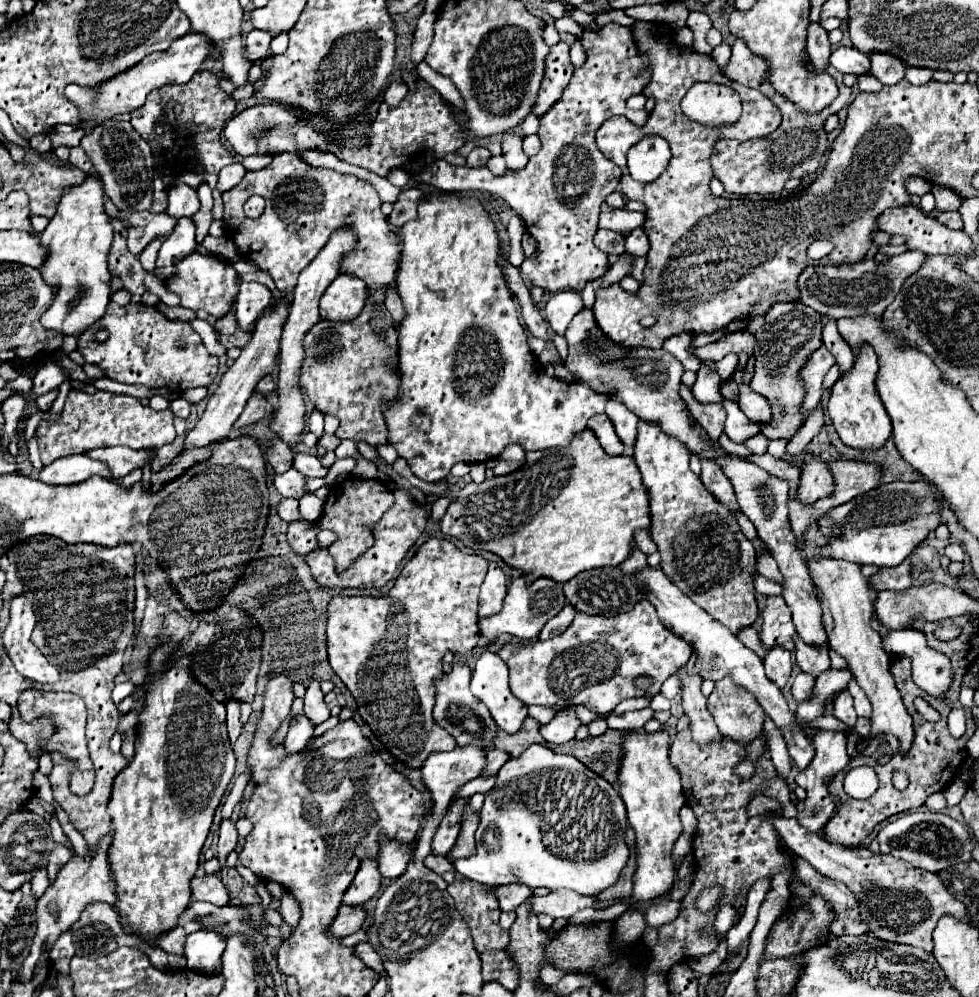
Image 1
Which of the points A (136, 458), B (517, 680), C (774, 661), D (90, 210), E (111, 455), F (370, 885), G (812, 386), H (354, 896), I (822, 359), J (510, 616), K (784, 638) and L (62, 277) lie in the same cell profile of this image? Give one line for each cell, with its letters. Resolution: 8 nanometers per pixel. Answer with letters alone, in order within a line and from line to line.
A E
B
C
D L
F H
G I
J
K

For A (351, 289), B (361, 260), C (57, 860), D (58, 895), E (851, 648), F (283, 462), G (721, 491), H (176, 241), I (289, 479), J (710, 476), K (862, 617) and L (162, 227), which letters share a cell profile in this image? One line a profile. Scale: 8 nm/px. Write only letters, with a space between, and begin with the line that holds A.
A
B
C
D
E K
F
G J
H
I
L

